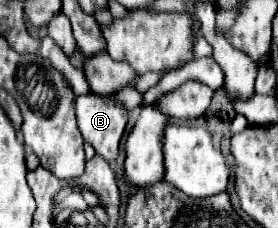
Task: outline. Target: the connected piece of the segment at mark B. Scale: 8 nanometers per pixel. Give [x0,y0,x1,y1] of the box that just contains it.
[76,93,128,163]

